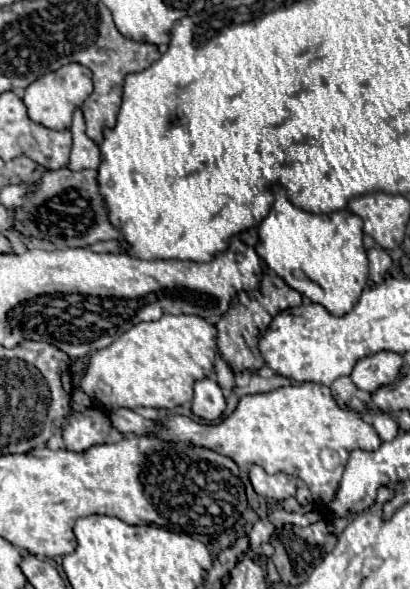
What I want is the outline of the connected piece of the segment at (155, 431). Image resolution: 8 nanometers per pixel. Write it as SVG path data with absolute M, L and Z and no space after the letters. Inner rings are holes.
M300 383L300 385L286 385L270 393L258 393L258 395L244 395L238 401L238 407L234 409L232 415L228 415L220 423L196 423L190 417L184 415L168 415L162 421L152 421L146 419L132 409L116 409L110 413L110 423L114 429L118 429L122 435L156 435L160 437L162 433L168 433L172 441L190 441L198 447L212 449L220 455L230 457L238 467L244 465L260 465L266 473L288 473L294 477L300 477L308 489L312 491L312 497L320 503L330 503L334 499L334 493L338 489L340 477L344 473L346 461L354 449L364 449L364 451L376 451L380 447L380 437L374 431L372 425L364 423L356 411L348 411L336 405L334 397L330 395L330 389L326 385L318 383ZM326 455L330 455L330 465L326 463Z

